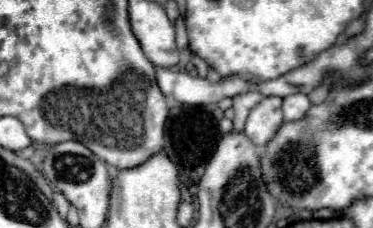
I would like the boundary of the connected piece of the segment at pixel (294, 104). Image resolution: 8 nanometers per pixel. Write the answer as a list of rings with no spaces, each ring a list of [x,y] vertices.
[[[292,93],[292,95],[284,97],[284,101],[282,101],[284,121],[296,121],[296,119],[304,117],[308,107],[310,107],[310,99],[306,93]]]

